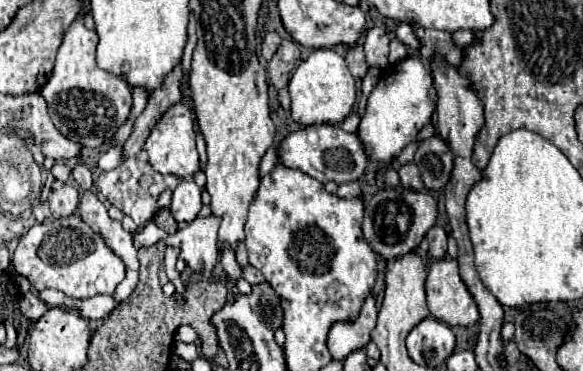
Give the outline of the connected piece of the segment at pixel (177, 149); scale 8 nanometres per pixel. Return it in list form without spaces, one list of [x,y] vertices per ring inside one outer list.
[[[175,103],[163,113],[163,117],[157,121],[157,125],[151,129],[151,135],[145,141],[145,151],[149,155],[151,167],[159,173],[171,173],[171,175],[189,179],[199,169],[193,119],[191,119],[189,109],[183,103]]]

